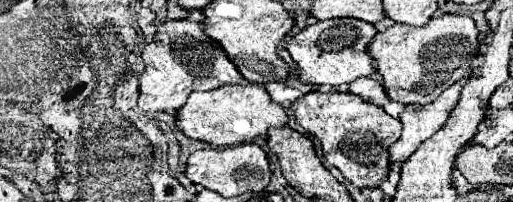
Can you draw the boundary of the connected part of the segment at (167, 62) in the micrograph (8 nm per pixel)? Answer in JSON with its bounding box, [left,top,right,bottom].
[139,20,243,114]

